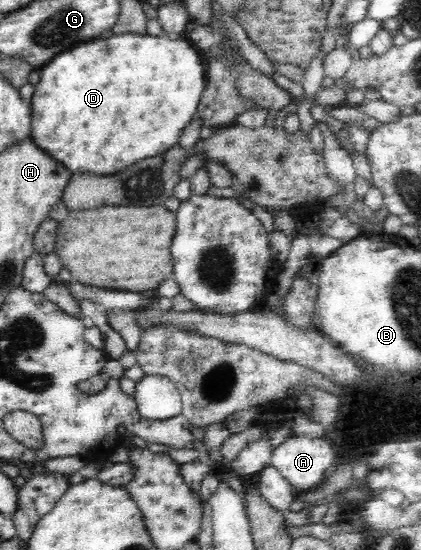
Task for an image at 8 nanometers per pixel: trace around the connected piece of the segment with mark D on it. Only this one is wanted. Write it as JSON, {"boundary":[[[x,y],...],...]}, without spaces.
{"boundary":[[[114,33],[108,38],[93,38],[92,41],[84,41],[72,46],[72,49],[64,50],[56,54],[46,65],[38,70],[40,81],[35,85],[35,92],[31,98],[31,134],[32,142],[48,153],[50,157],[56,157],[70,173],[96,173],[96,175],[113,175],[134,165],[138,161],[148,157],[155,157],[164,153],[178,144],[186,126],[192,121],[197,112],[200,98],[206,87],[205,67],[198,51],[188,43],[186,39],[170,38],[158,35],[142,33]]]}

